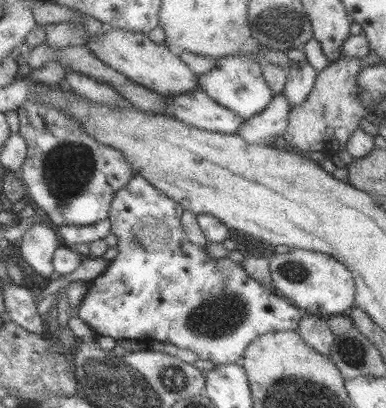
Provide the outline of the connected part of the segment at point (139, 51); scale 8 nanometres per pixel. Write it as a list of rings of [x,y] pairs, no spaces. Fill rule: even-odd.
[[[107,27],[100,37],[88,46],[94,56],[110,66],[114,71],[122,73],[132,82],[158,93],[163,97],[174,97],[182,93],[198,89],[198,77],[180,60],[174,50],[165,44],[156,44],[150,41],[144,33],[134,33],[127,29]]]

